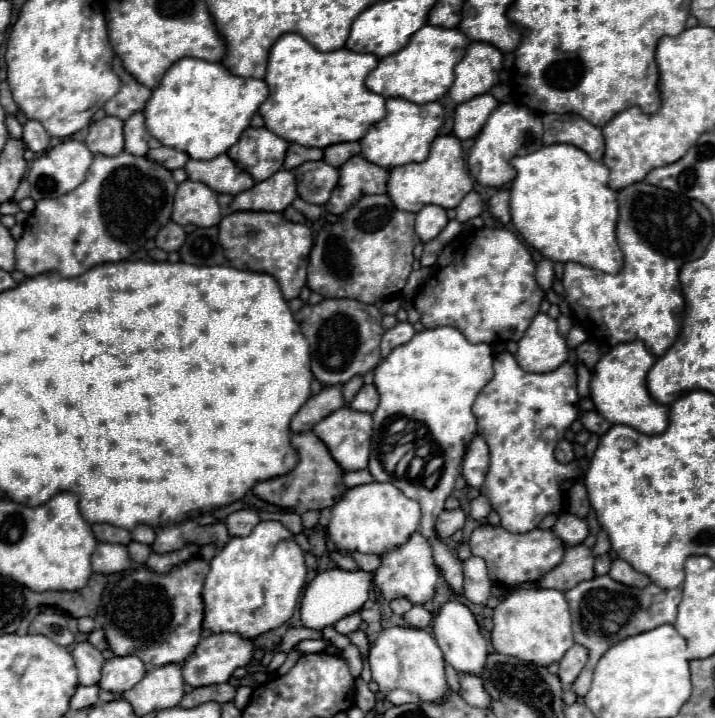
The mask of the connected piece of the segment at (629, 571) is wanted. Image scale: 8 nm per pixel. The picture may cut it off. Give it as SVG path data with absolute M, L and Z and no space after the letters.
M619 558L613 560L611 570L609 570L609 576L611 576L613 580L621 582L621 584L631 586L631 588L645 588L645 586L651 584L651 580L649 580L645 574L633 570L625 560L619 560Z

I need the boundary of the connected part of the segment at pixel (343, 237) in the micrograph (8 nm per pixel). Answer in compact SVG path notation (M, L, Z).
M387 194L381 196L363 196L351 210L341 216L341 222L325 224L323 230L317 234L307 268L307 286L319 292L325 298L355 298L363 300L365 304L375 304L391 294L403 290L413 264L413 248L419 242L415 234L415 214L397 210Z

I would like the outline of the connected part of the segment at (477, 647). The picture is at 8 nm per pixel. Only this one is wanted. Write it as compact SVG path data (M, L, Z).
M449 600L439 608L439 612L433 620L433 634L445 656L445 662L451 664L457 672L479 674L483 670L483 660L487 658L487 642L479 632L475 616L463 602Z

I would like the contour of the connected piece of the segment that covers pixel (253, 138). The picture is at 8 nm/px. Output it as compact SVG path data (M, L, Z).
M247 128L227 154L237 166L251 174L255 182L261 182L283 168L287 146L287 140L267 128Z

